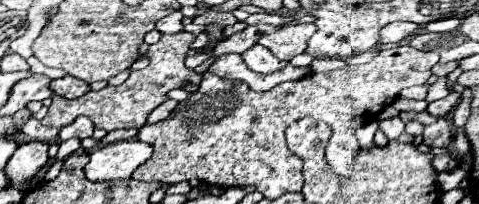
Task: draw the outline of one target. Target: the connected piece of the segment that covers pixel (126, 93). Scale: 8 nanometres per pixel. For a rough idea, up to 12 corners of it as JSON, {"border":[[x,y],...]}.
{"border":[[165,34],[149,66],[121,86],[53,96],[45,126],[79,116],[107,132],[141,128],[167,92],[201,76],[185,68],[195,38]]}

